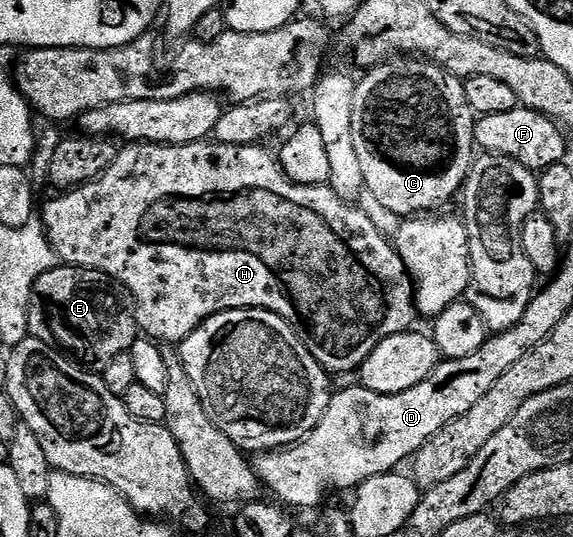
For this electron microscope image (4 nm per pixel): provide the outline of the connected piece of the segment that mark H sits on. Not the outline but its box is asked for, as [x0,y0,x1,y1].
[42,139,414,375]

